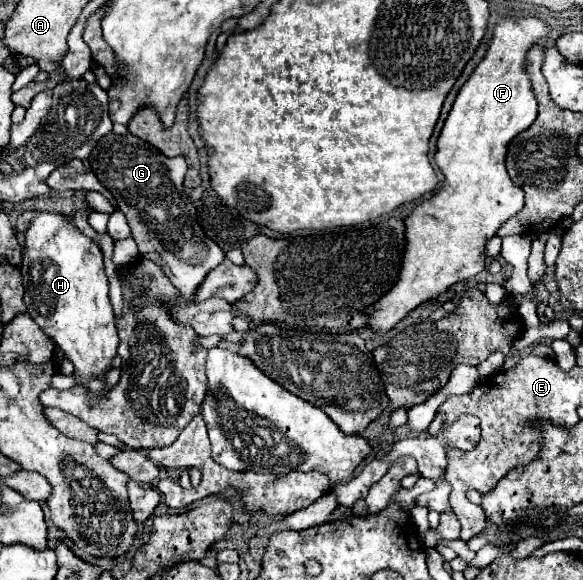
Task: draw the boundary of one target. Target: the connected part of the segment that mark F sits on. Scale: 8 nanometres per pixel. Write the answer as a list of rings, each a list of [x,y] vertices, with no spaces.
[[[500,16],[494,24],[494,36],[490,46],[482,58],[482,62],[474,68],[470,78],[460,88],[452,110],[444,122],[444,128],[438,138],[436,164],[442,170],[444,186],[430,200],[424,200],[414,212],[406,218],[406,234],[408,248],[404,256],[404,266],[400,270],[400,280],[396,288],[384,296],[376,308],[372,308],[372,324],[376,332],[388,332],[396,322],[400,322],[410,310],[420,306],[422,302],[436,298],[446,288],[460,280],[468,280],[480,274],[486,264],[486,242],[498,232],[498,228],[514,214],[518,214],[524,206],[524,190],[516,186],[506,172],[506,150],[514,136],[532,126],[538,114],[538,100],[532,90],[532,82],[526,70],[526,54],[540,40],[550,34],[550,26],[542,18],[532,16]]]

